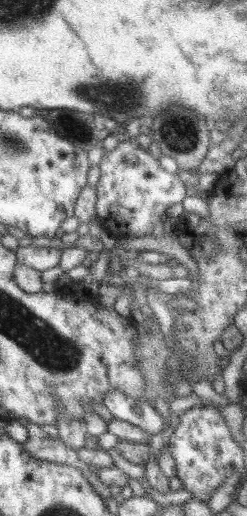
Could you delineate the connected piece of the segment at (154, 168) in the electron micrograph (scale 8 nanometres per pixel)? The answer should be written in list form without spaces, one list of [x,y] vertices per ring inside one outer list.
[[[135,137],[130,139],[121,139],[121,142],[111,151],[107,151],[102,155],[98,163],[100,176],[98,182],[94,186],[96,200],[94,205],[96,219],[104,227],[104,229],[113,237],[124,237],[128,235],[152,235],[156,233],[157,225],[162,223],[166,217],[166,209],[173,204],[181,204],[182,199],[186,196],[187,188],[194,192],[208,190],[215,185],[218,173],[204,173],[199,177],[195,176],[195,182],[190,180],[189,185],[185,185],[177,173],[169,173],[161,166],[157,159],[154,159],[147,149],[143,149],[137,144]]]

